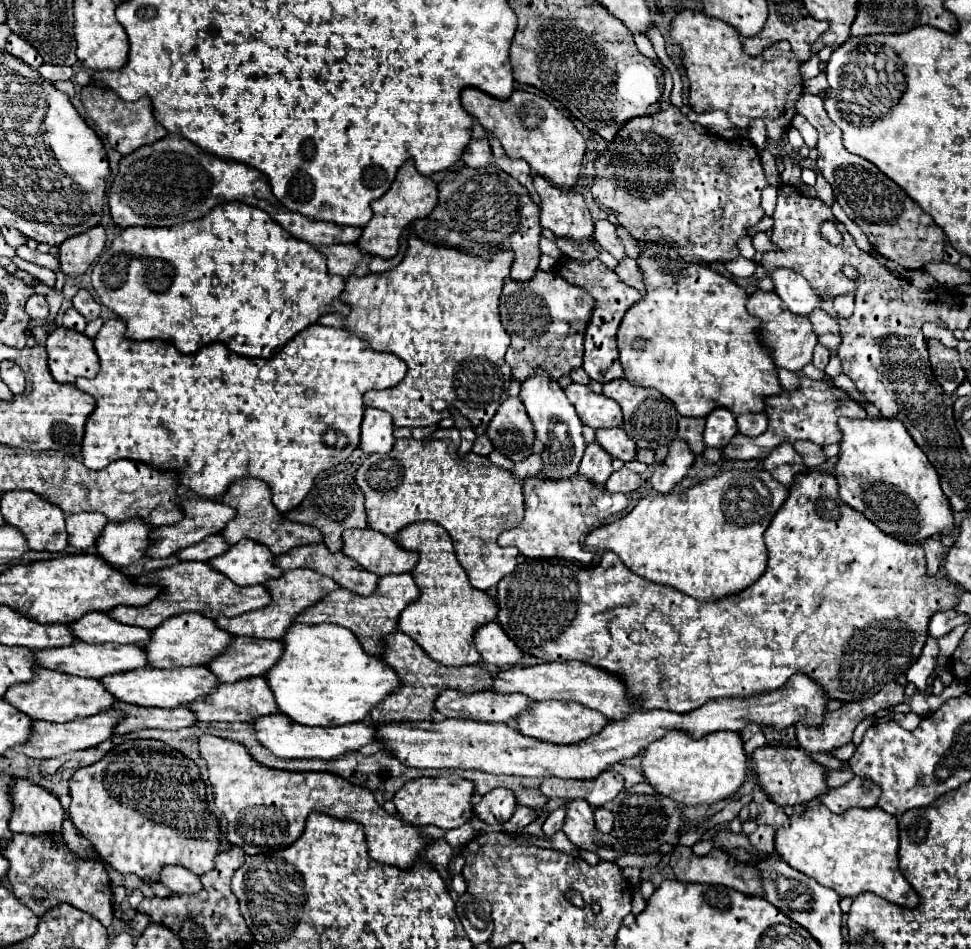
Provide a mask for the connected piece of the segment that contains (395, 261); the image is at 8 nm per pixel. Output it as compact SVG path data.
M398 252L398 254L390 260L384 260L378 256L373 256L369 265L369 270L372 273L382 273L396 267L402 261L404 254Z

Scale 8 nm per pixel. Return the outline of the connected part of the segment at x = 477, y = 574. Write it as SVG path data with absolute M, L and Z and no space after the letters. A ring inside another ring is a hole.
M456 428L436 430L424 442L414 438L396 440L390 454L370 454L366 458L366 462L356 472L356 484L362 488L366 498L364 506L366 506L368 528L392 538L406 524L424 522L424 520L440 524L450 534L454 542L456 558L460 566L464 566L470 584L476 590L490 590L516 566L518 550L500 548L496 544L496 538L504 530L510 530L512 526L522 522L522 514L524 514L522 484L514 478L514 474L492 466L490 460L484 456L476 456L472 452L466 456L458 456L458 446L460 446L460 436Z

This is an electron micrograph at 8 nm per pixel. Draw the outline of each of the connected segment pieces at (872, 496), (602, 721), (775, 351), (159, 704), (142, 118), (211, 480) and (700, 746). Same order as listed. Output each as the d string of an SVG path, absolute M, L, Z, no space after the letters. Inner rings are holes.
M840 418L842 430L836 480L840 498L866 514L882 532L908 544L922 544L934 534L952 534L952 506L940 488L940 478L926 454L916 446L898 418Z
M548 700L548 702L532 702L524 714L518 718L518 730L524 736L532 736L538 740L554 742L554 744L576 744L582 742L594 734L598 734L606 726L608 718L604 718L600 712L590 710L586 706L580 706L578 702L560 702L560 700Z
M756 290L748 300L748 312L762 322L762 342L764 346L772 348L772 358L778 368L786 368L792 372L800 372L806 364L812 362L812 350L818 344L816 332L812 330L812 324L808 318L800 318L792 314L784 302L780 302L776 292L764 292Z
M192 666L192 668L148 668L148 670L130 670L128 674L108 674L108 678L102 678L100 684L116 698L128 704L136 706L152 706L152 708L176 708L184 706L198 696L210 694L220 682L218 678L206 668L206 666Z
M84 86L82 88L82 102L84 108L88 112L88 116L96 122L98 130L104 132L112 148L118 150L122 156L134 152L136 148L144 146L144 144L152 144L160 138L164 138L168 132L164 130L164 126L160 126L160 122L154 118L154 108L152 108L152 100L148 96L142 96L136 102L126 102L120 100L112 90L106 88L98 88L98 86ZM154 128L154 136L148 136L148 132Z
M112 318L112 320L102 324L102 328L98 330L98 334L94 338L94 350L100 358L100 372L92 380L88 380L88 378L76 380L78 390L96 398L96 410L92 412L92 416L86 422L86 434L84 434L84 442L82 442L82 462L84 462L84 466L88 466L92 470L102 470L110 462L116 462L120 458L138 460L142 464L148 464L148 466L164 470L164 472L172 470L172 472L182 474L184 480L178 480L178 482L182 486L194 490L202 498L222 496L232 480L258 478L258 480L262 480L270 486L272 496L274 496L272 502L282 514L294 510L306 498L306 494L312 490L312 484L314 484L314 480L320 472L334 468L340 462L346 462L348 456L360 446L360 424L362 424L362 416L364 416L364 406L362 406L364 392L374 390L374 388L394 388L406 376L406 362L400 360L398 356L388 354L388 352L376 352L364 340L350 334L348 330L326 328L322 324L312 324L306 330L302 330L290 344L286 344L270 360L258 360L258 358L246 358L246 356L234 354L232 350L228 350L228 346L224 346L220 342L204 346L196 354L180 354L172 344L160 342L160 339L148 340L148 342L128 340L124 336L124 328L126 328L124 322L118 320L118 318Z
M672 730L646 746L642 752L642 774L654 790L680 804L714 804L730 798L748 780L748 758L742 748L742 738L736 732L712 732L694 740L686 732Z

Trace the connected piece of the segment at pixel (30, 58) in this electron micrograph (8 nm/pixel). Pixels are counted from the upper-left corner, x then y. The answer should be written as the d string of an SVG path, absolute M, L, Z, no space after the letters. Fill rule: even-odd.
M10 34L8 36L8 46L6 46L6 52L16 56L18 60L22 60L24 64L32 66L32 68L40 68L42 66L42 58L40 54L36 54L36 50L32 46L28 46L28 42L24 42L20 36L16 34Z

